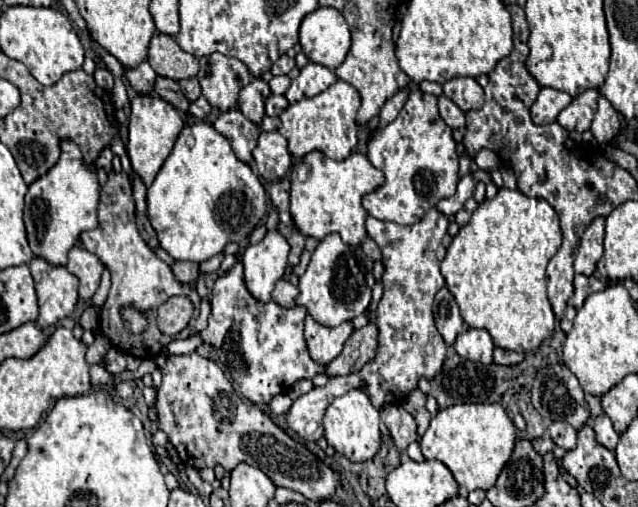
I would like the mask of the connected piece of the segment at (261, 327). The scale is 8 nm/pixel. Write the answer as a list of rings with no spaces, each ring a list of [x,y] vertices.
[[[237,264],[221,276],[211,290],[211,314],[209,326],[189,340],[175,340],[167,346],[169,354],[189,354],[201,342],[209,342],[219,362],[227,366],[231,378],[239,384],[243,396],[253,404],[267,404],[273,396],[287,392],[297,380],[313,378],[325,372],[325,366],[311,360],[303,338],[303,320],[307,310],[303,306],[283,308],[275,302],[257,302],[243,282],[243,264]]]

